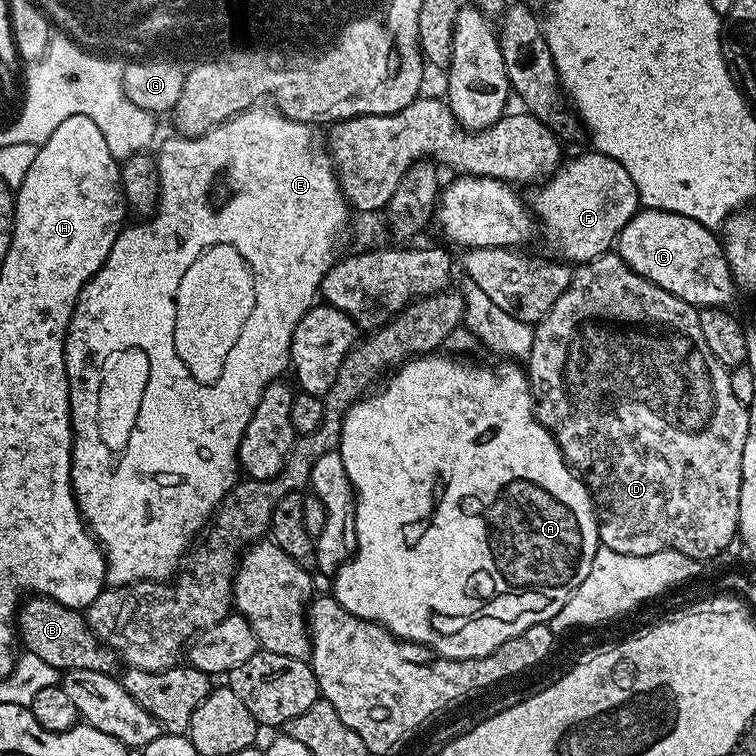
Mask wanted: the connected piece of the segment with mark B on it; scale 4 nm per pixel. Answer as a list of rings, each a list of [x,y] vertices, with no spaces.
[[[36,594],[23,601],[18,612],[18,640],[27,651],[59,670],[98,670],[109,674],[117,671],[118,657],[115,650],[92,633],[85,613],[67,608],[48,596]]]

